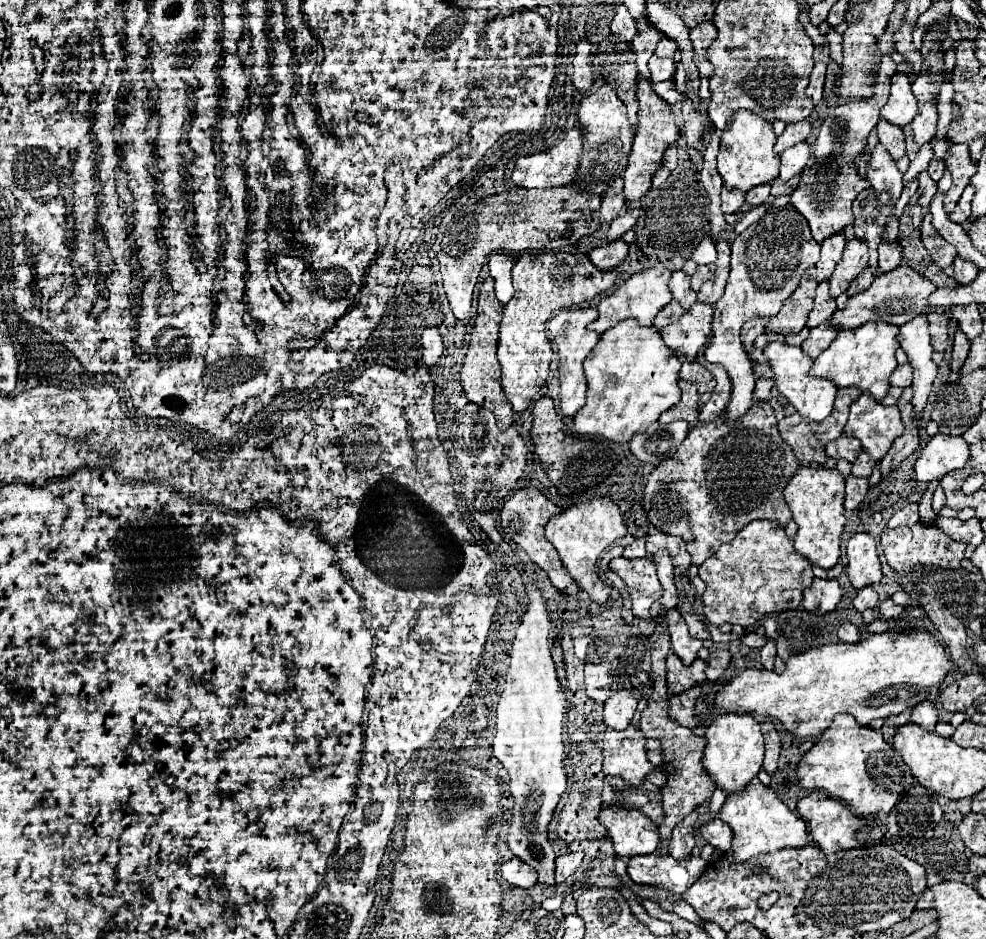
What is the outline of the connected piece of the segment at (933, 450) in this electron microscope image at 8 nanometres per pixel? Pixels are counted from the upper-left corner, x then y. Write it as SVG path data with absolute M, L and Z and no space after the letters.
M936 434L922 448L914 470L920 482L940 480L946 474L960 470L970 460L970 450L962 436Z

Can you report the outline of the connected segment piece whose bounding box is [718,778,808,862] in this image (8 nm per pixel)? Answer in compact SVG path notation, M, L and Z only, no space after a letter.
M752 778L742 794L730 794L718 816L734 830L732 854L736 856L738 862L746 862L748 858L758 856L758 854L776 852L780 848L800 848L808 844L806 822L798 818L774 794L774 790L764 786L758 778Z

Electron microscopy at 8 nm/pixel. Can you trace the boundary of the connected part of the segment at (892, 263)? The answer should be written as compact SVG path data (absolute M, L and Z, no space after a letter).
M882 242L878 246L878 254L880 254L880 262L878 262L880 272L890 272L890 270L898 268L902 258L904 258L898 242Z

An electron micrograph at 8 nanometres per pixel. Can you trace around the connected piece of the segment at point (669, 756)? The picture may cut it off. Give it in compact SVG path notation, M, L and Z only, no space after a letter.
M656 686L650 700L648 700L646 710L642 710L642 718L640 718L638 728L644 738L656 738L662 742L664 762L666 762L666 770L668 770L668 782L662 788L662 804L664 804L666 816L660 826L660 834L662 834L662 846L668 846L668 840L670 840L674 826L682 818L686 818L688 812L692 812L702 802L706 802L712 796L712 792L716 790L716 786L714 786L714 780L710 776L706 776L706 770L702 766L706 738L696 736L692 730L666 718L664 714L668 714L668 690L666 690L666 686Z

